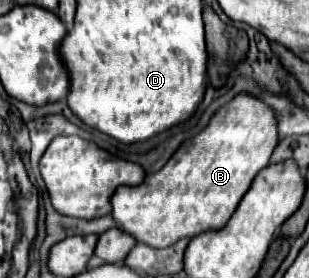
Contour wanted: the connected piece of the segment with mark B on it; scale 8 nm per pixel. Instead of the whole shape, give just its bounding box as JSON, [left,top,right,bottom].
[112,93,276,249]

